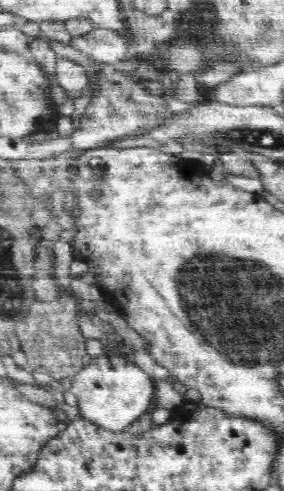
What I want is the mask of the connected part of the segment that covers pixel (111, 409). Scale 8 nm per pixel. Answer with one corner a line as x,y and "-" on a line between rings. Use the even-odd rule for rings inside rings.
104,351
98,357
91,358
75,376
71,379
71,388
69,389
76,398
78,398
78,408
80,417
112,432
124,431
133,421
136,421
140,415
151,411
154,408
155,400
155,382
145,373
137,364
127,362
119,354

